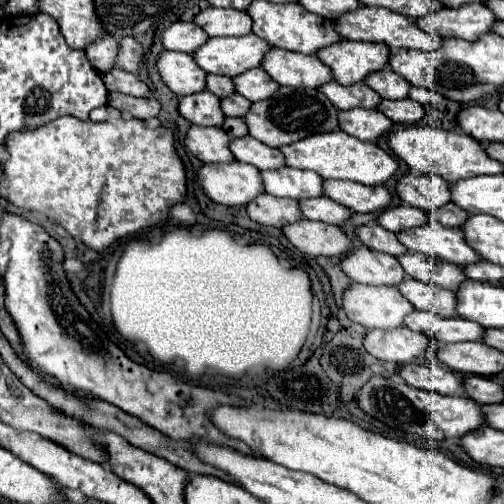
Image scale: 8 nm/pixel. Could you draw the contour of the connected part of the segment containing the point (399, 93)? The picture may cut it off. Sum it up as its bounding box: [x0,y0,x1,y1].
[366,68,410,100]

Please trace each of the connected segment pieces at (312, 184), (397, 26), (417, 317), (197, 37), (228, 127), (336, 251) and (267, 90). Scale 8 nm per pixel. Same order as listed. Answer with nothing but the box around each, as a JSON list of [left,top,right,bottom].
[[262,168,324,198],[336,6,444,50],[406,312,484,344],[162,22,208,52],[222,118,248,138],[282,220,352,256],[234,68,280,102]]

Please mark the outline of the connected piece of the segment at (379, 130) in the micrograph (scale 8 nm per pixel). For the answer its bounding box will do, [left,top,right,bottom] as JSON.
[340,108,394,142]

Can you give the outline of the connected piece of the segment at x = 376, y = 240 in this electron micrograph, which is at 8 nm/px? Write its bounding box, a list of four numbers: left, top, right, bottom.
[356,222,408,256]

